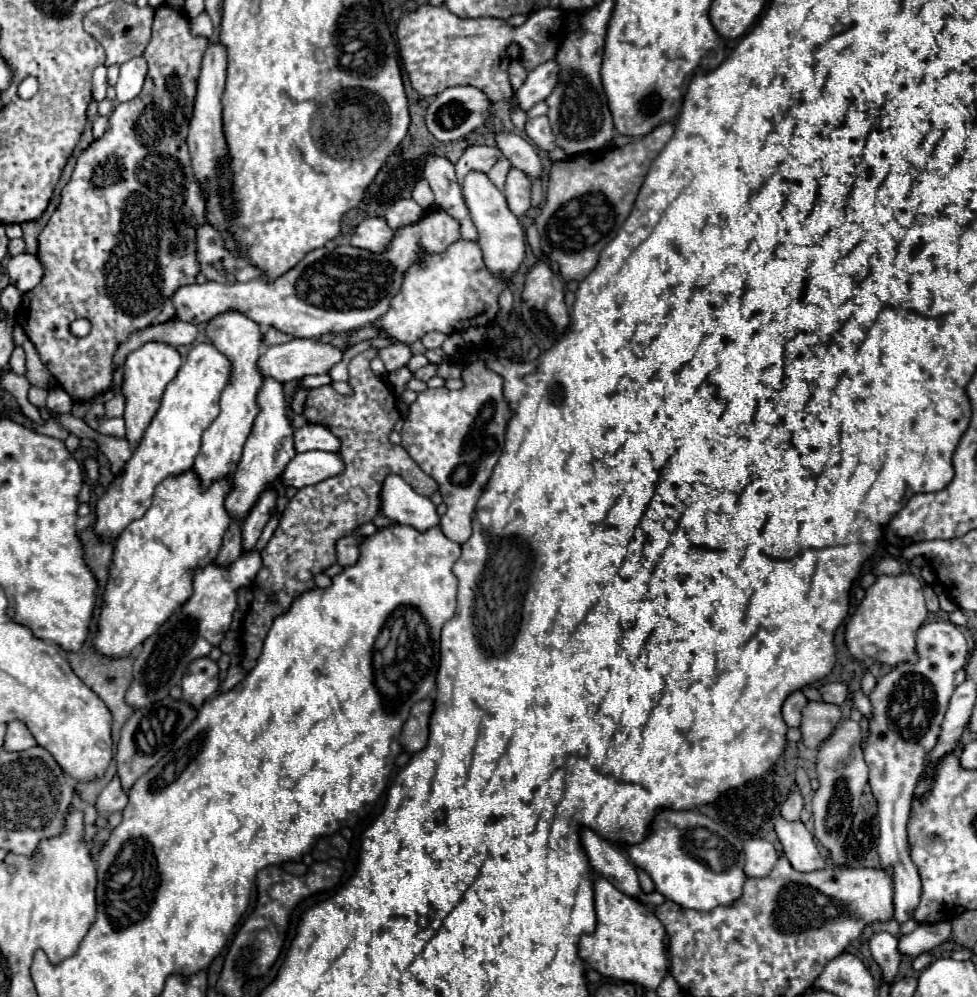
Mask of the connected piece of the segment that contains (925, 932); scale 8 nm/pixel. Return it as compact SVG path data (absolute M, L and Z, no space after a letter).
M943 920L943 922L935 922L935 924L919 924L919 928L911 934L901 936L899 940L899 948L901 954L923 954L923 952L931 952L933 948L941 946L943 942L947 942L951 936L951 922Z

